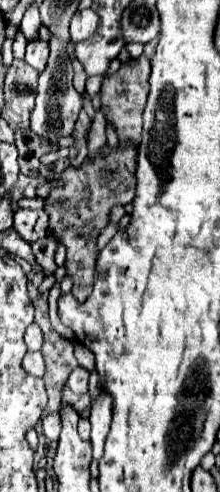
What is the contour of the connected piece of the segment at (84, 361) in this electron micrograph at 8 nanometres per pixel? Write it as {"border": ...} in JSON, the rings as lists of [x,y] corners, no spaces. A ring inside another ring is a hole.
{"border":[[[78,343],[74,350],[74,355],[79,363],[79,366],[87,371],[95,370],[95,359],[93,353],[82,343]]]}

